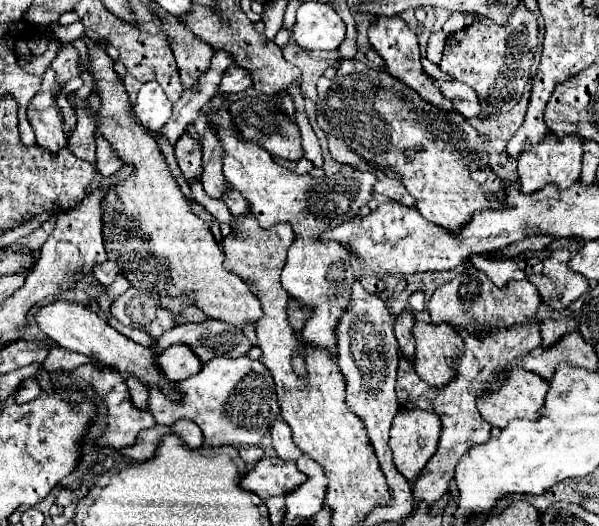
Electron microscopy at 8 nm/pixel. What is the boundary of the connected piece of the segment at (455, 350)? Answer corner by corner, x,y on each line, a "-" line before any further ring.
417,322
415,328
413,328
413,336
415,336
415,342
417,342
417,346
415,346
415,372
429,386
433,386
437,390
443,388
445,384
449,384
449,380
455,378
459,352
463,354
463,338
449,324
433,326
433,324
427,324
427,322

